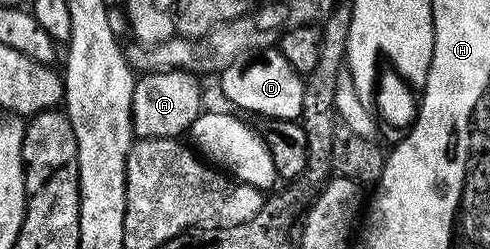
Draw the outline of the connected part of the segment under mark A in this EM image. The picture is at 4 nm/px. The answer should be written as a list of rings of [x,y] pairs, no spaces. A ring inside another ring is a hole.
[[[148,72],[139,75],[132,90],[132,126],[135,137],[168,140],[189,133],[204,108],[198,80],[199,77],[192,72]]]

